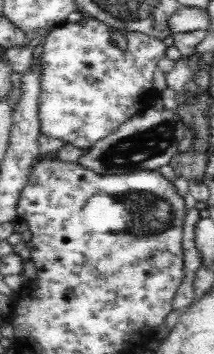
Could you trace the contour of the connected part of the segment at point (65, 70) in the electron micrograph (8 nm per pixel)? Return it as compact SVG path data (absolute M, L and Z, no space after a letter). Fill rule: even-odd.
M89 17L84 24L80 24L80 21L77 22L68 22L67 20L60 25L56 25L51 28L47 35L44 36L43 41L43 73L42 73L42 86L40 98L38 101L38 118L40 123L40 135L50 136L50 138L56 138L56 140L61 140L64 142L64 145L70 144L78 150L88 151L98 140L103 140L111 134L111 132L116 131L123 122L126 122L129 118L134 118L146 112L150 108L150 96L154 94L155 89L152 85L152 75L156 68L156 63L160 58L165 56L166 45L159 39L154 36L150 36L145 32L140 32L136 30L126 30L125 28L118 28L117 26L112 26L109 22L102 22L97 18ZM114 34L120 34L124 36L126 48L122 50L120 44L116 43L114 40Z

